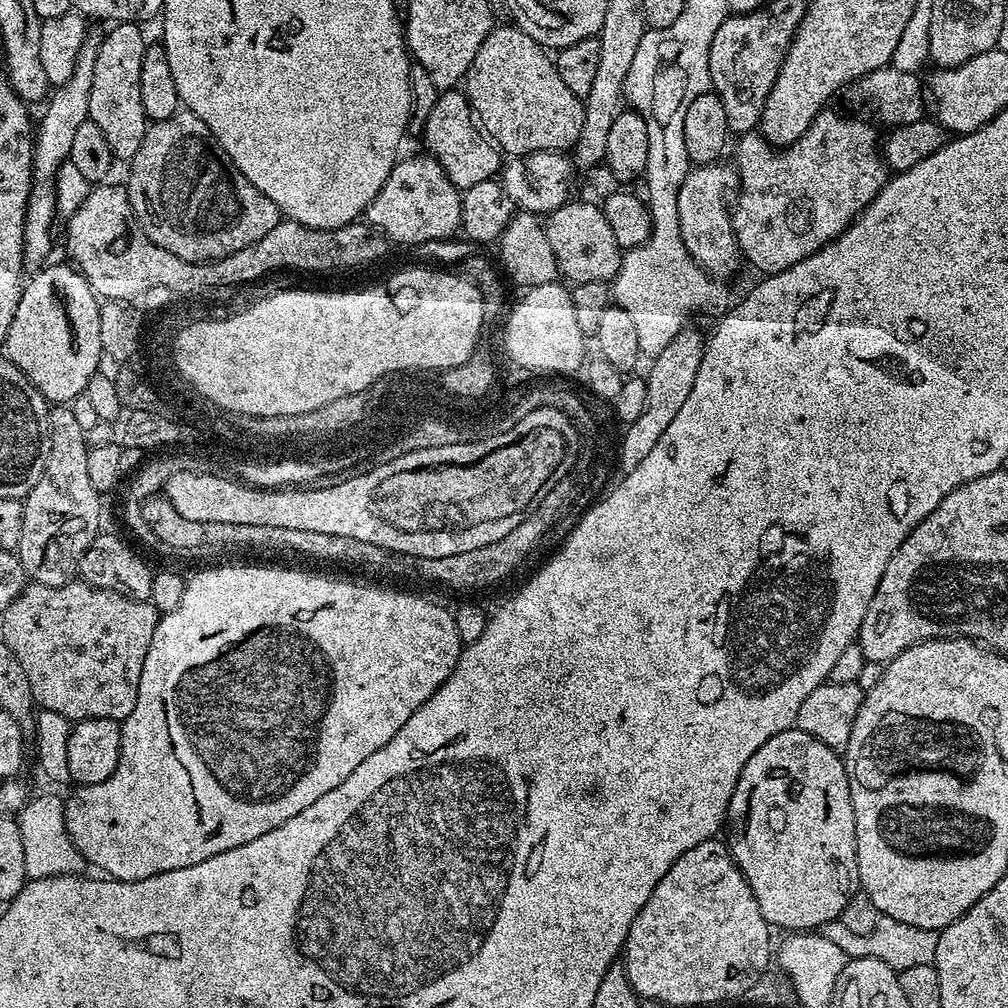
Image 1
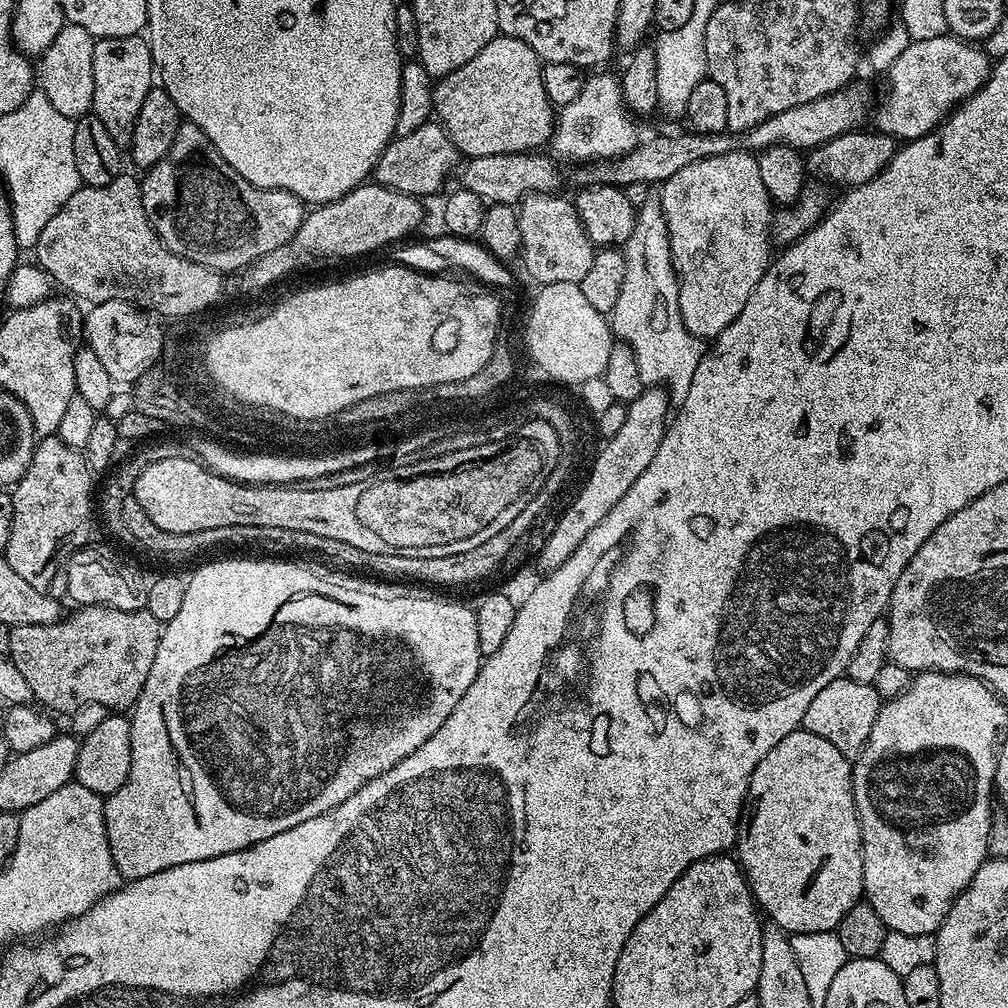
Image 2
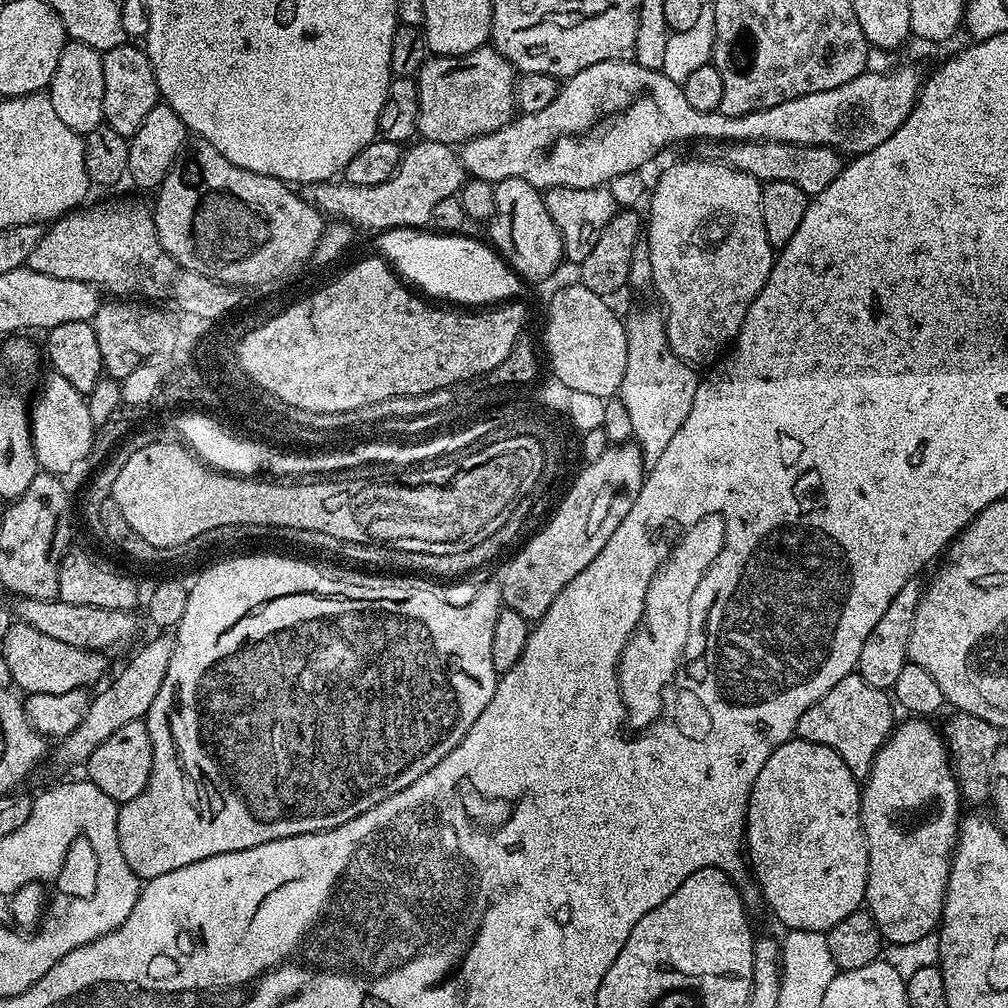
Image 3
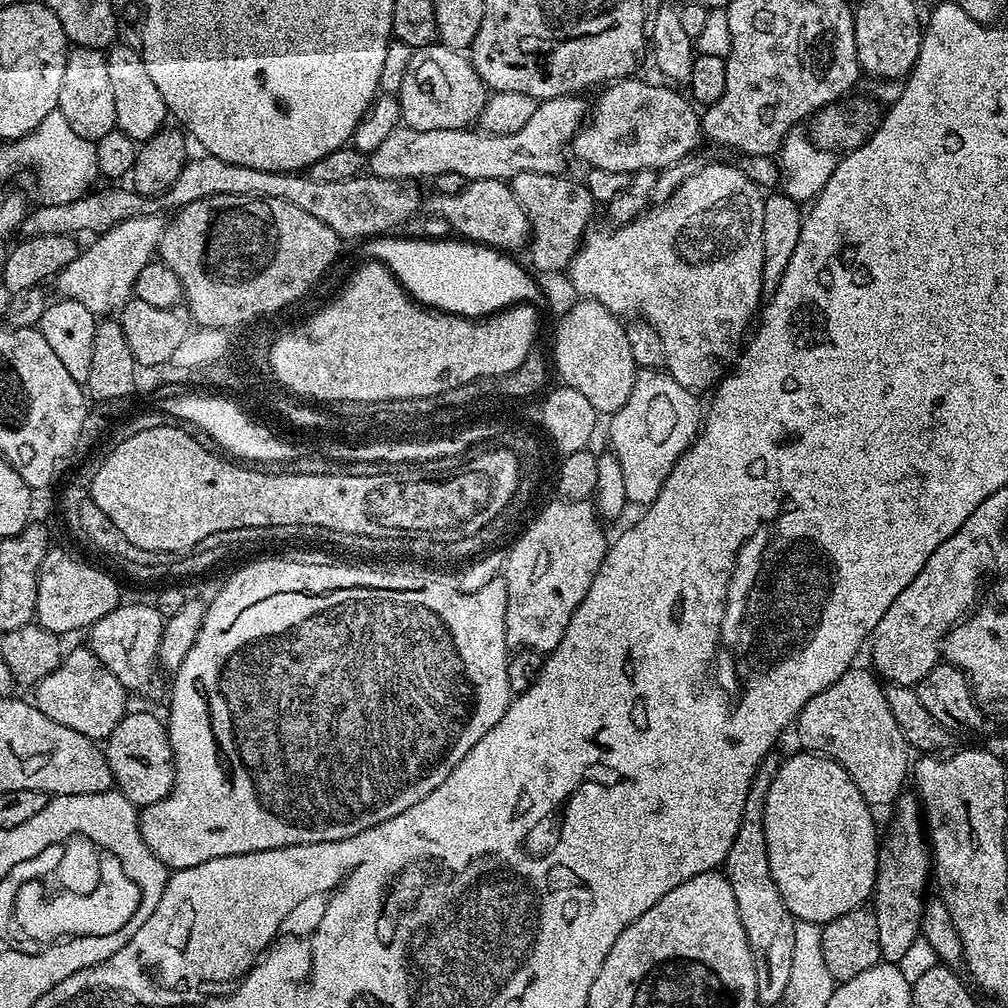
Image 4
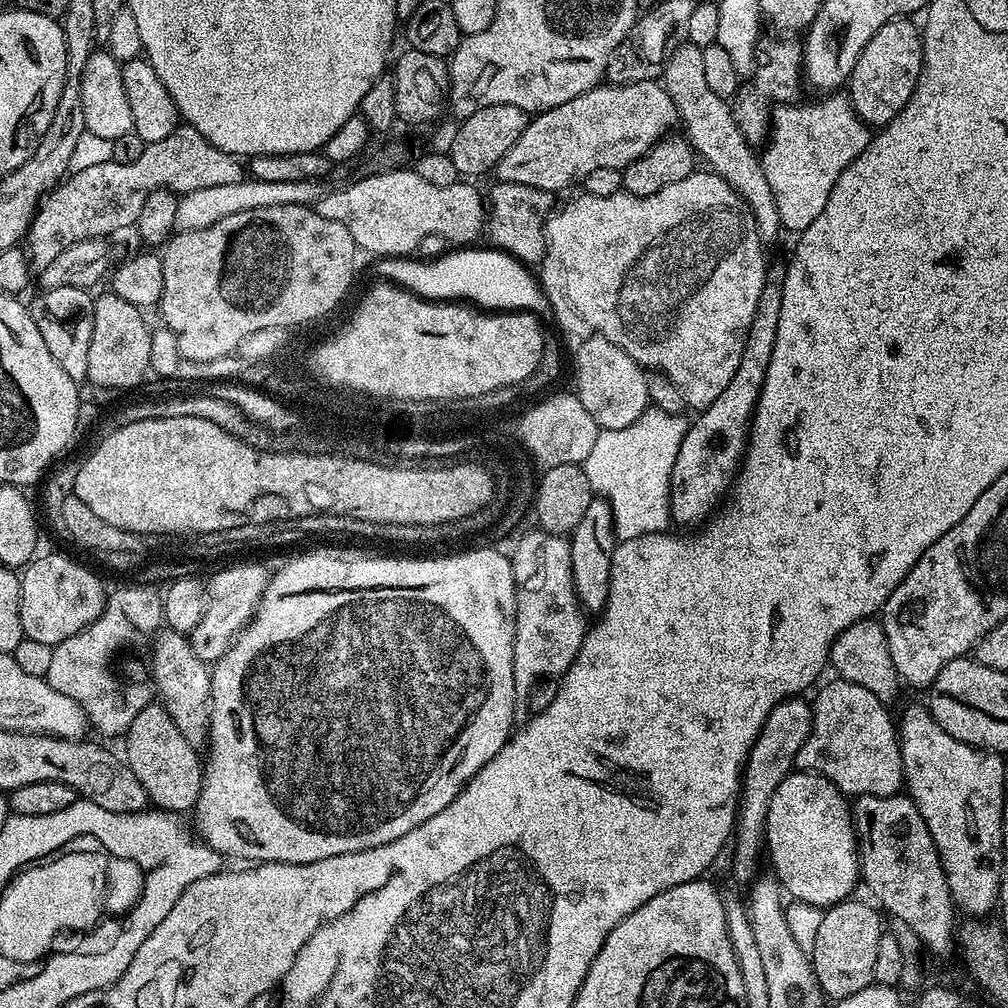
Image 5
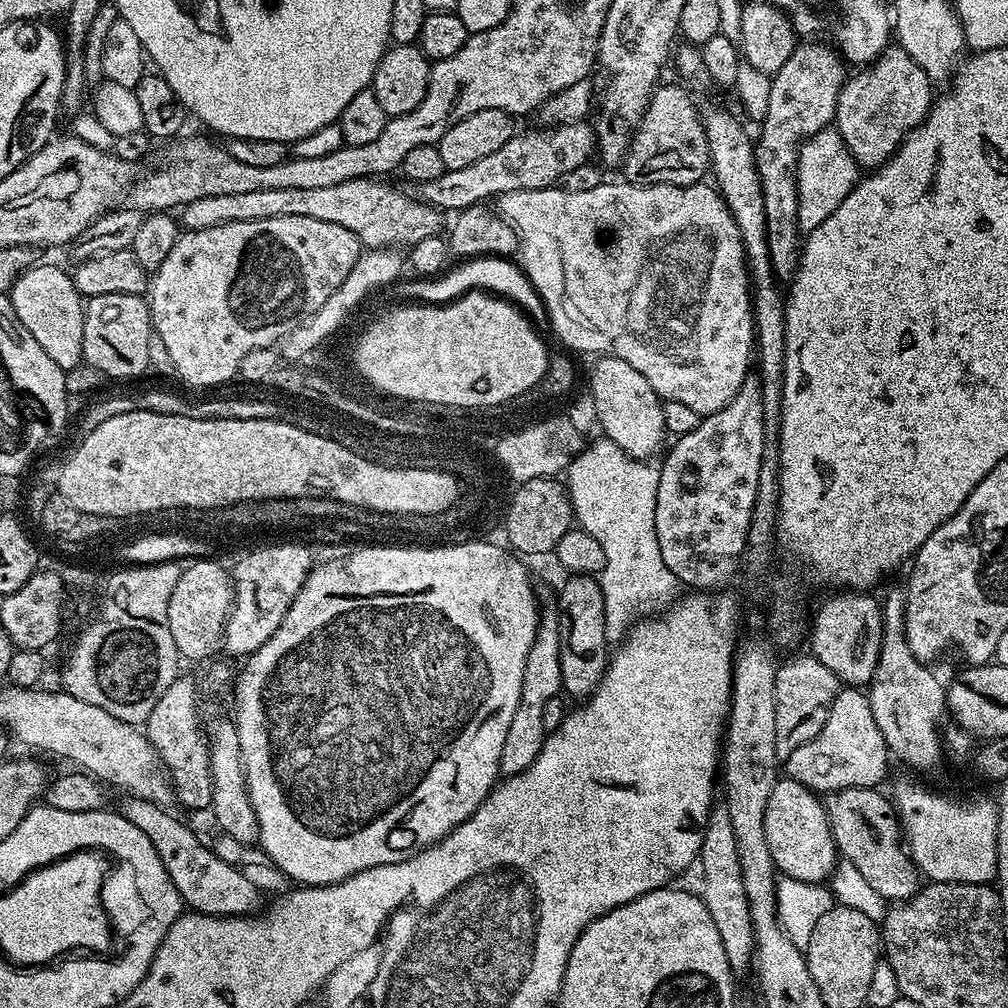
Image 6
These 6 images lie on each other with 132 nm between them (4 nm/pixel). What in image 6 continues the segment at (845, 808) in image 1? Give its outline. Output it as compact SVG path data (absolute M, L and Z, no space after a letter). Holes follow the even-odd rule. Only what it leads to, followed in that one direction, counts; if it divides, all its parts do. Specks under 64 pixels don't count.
M787 778L777 779L766 806L766 842L770 846L772 861L789 880L801 880L807 884L827 881L836 869L838 853L830 830L828 810L825 801L812 789Z

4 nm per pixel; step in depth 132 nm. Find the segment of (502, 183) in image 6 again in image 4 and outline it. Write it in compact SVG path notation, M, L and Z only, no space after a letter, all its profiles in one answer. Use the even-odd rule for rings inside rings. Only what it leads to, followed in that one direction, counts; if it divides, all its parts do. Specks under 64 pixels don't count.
M636 79L617 80L609 83L601 91L605 92L597 98L593 108L591 105L586 123L572 139L571 155L573 152L582 163L589 164L600 172L625 172L625 174L674 166L693 155L692 151L699 146L700 140L702 141L702 116L690 103L689 97L675 87L665 86L663 83L651 84L648 80Z

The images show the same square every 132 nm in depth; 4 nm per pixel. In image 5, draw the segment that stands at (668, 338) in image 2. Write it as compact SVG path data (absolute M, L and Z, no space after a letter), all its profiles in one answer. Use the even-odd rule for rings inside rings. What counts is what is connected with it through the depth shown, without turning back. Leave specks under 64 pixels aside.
M650 406L638 418L638 422L630 422L622 430L601 430L598 438L594 438L594 447L590 450L590 458L582 465L586 474L586 482L592 487L597 497L607 500L612 507L612 517L616 527L616 535L620 540L633 540L648 532L663 533L670 524L668 511L668 495L672 485L674 458L678 458L678 446L682 446L682 438L688 432L689 421L683 415L667 413L655 406Z

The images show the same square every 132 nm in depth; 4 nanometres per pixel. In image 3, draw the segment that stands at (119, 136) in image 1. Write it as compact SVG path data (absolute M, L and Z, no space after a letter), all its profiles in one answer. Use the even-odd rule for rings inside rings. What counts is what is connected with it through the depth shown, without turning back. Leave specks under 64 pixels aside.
M131 42L114 46L109 52L103 53L103 58L103 123L107 127L118 130L118 134L131 138L138 130L138 126L142 126L146 114L150 114L150 110L154 110L154 106L160 100L152 63L148 60L147 51L143 47L135 48Z

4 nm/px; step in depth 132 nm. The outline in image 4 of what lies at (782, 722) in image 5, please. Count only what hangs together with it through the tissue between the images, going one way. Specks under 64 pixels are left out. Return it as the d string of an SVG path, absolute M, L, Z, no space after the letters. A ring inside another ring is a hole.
M769 754L758 767L750 782L750 790L746 794L746 806L742 806L742 822L738 822L738 834L734 834L734 843L730 845L730 854L726 854L722 865L724 876L730 882L730 890L734 890L734 902L738 906L738 918L742 918L742 930L746 930L746 942L750 946L750 954L754 958L754 982L758 986L758 1001L764 1004L780 1004L786 990L790 986L790 969L794 955L794 926L796 917L786 910L786 902L782 902L782 894L778 894L778 886L774 886L774 878L770 874L770 854L766 854L766 830L764 829L764 803L766 790L770 790L770 782L774 782L774 774L778 774L781 757Z

